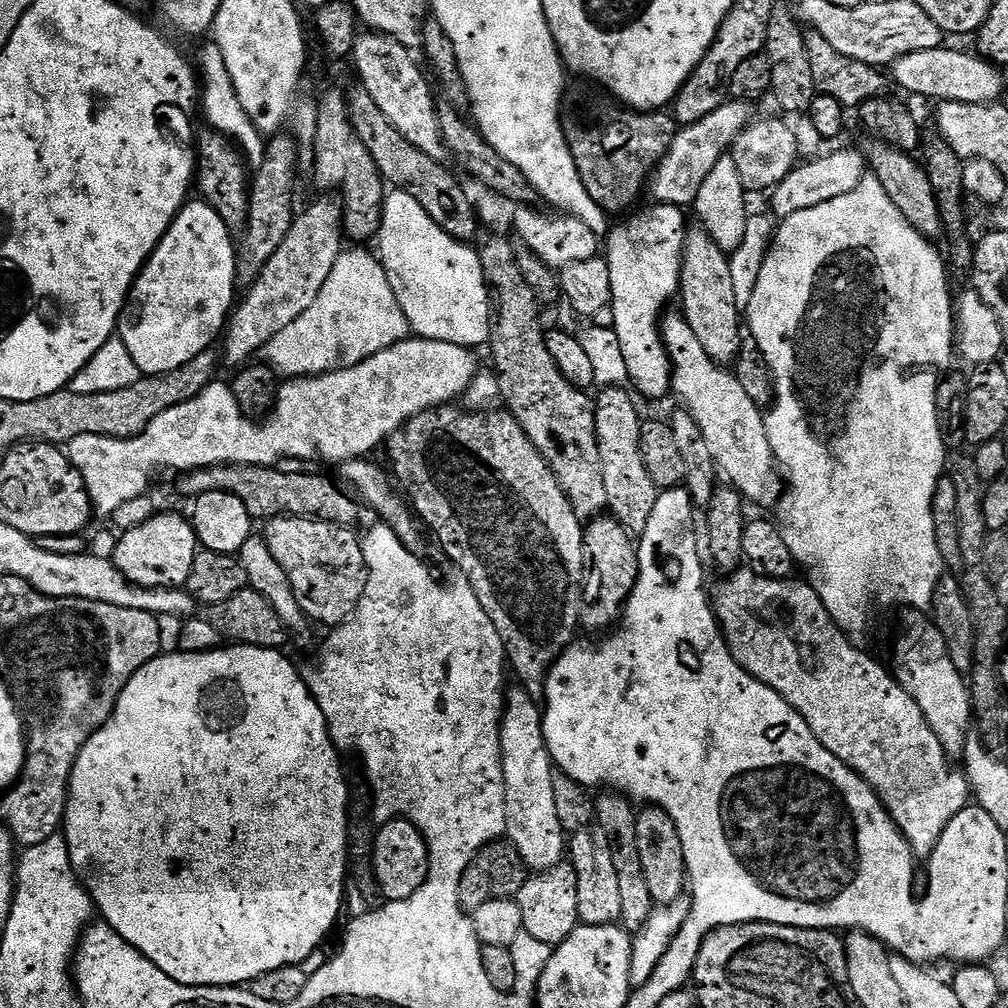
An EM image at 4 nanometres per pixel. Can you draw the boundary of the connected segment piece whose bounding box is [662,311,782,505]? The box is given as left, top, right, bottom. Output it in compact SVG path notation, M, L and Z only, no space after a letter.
M679 311L671 312L662 320L664 348L672 362L671 395L676 395L682 408L696 420L719 475L723 479L725 476L728 479L725 481L745 501L775 505L782 495L782 472L766 438L762 408L750 400L738 378L727 367L713 362L710 354L702 350L702 342L683 315Z

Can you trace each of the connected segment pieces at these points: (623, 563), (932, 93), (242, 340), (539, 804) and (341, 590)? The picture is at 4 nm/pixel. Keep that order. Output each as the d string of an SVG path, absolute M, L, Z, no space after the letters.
M611 515L595 517L584 529L584 579L580 593L579 627L600 633L611 629L619 621L639 573L638 548L627 529Z
M947 46L934 50L918 50L914 54L906 54L893 61L890 71L898 87L905 88L916 96L929 96L932 102L953 100L954 102L990 104L999 101L1001 99L999 78L991 72L993 69L983 59L977 55L971 55L955 52Z
M316 200L301 216L299 213L293 219L290 234L282 238L282 246L274 250L259 276L251 281L252 289L245 294L244 301L235 305L223 337L224 356L230 363L239 365L247 361L251 352L256 352L259 348L261 351L262 346L266 346L274 334L286 330L290 322L294 322L302 314L306 314L310 306L314 306L342 251L342 208L333 200Z
M513 686L504 697L504 717L500 720L500 761L506 794L507 843L512 844L522 862L533 873L561 863L566 856L566 833L554 807L552 774L554 765L544 746L544 718L541 705L525 688Z
M287 514L274 516L265 524L268 525L262 531L264 542L286 572L298 606L304 611L307 619L312 622L317 620L320 624L328 624L327 626L343 624L352 615L357 602L364 593L366 569L361 537L359 535L356 537L351 527L331 524L329 520L318 520L306 516Z

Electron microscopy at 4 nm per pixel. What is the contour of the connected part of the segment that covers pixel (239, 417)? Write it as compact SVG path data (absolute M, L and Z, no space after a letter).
M405 338L386 350L365 355L363 360L351 366L340 366L320 376L285 379L279 385L272 411L263 422L257 422L241 412L227 383L213 382L194 398L158 414L158 418L154 418L154 422L150 422L150 426L137 436L119 440L98 434L78 434L78 438L66 445L66 455L82 474L86 490L92 498L91 511L104 518L111 518L114 510L118 510L118 506L122 506L129 496L143 493L159 468L173 468L176 474L185 474L192 469L210 468L217 464L275 466L284 459L324 462L336 459L343 462L364 458L379 444L381 447L410 418L430 408L447 405L455 401L452 400L455 396L463 397L473 387L472 379L476 376L476 360L472 356L475 356L473 349L450 342Z

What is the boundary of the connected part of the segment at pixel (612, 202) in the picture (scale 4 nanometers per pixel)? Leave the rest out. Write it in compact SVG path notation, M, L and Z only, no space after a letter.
M569 87L563 93L564 135L571 143L585 190L599 208L613 214L639 198L640 187L645 187L646 178L651 177L660 159L668 153L678 125L671 115L637 112L595 87L584 87L588 88Z

